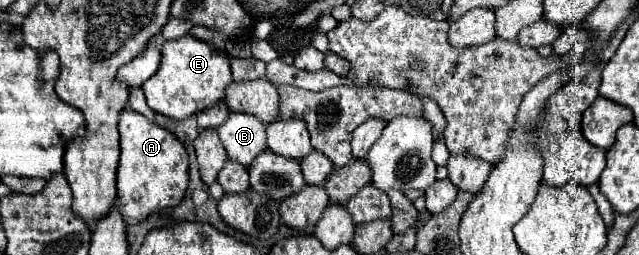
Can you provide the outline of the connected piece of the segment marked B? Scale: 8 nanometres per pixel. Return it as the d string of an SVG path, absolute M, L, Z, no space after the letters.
M230 112L228 120L218 128L228 158L250 166L252 160L266 150L266 124L252 114Z

